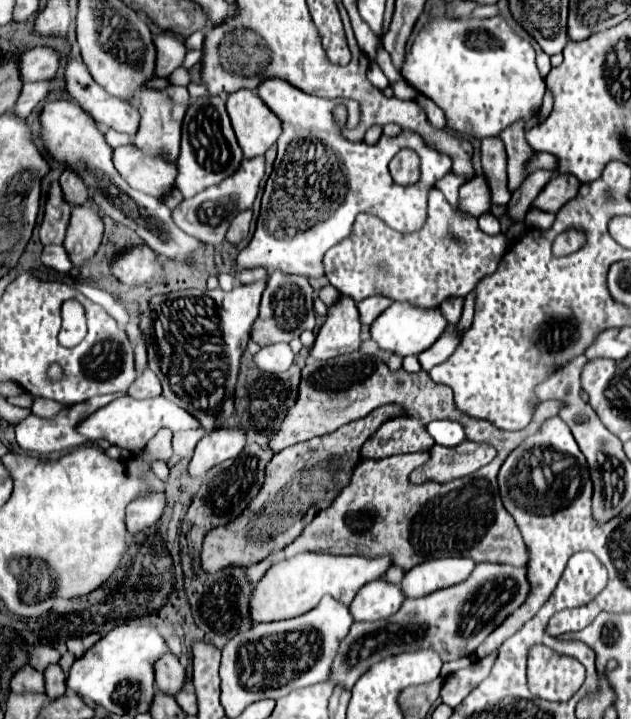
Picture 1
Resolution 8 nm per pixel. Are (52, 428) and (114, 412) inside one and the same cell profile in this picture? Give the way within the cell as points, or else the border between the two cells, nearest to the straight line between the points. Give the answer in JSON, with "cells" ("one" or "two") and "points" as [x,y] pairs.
{"cells":"two","points":[[89,443],[88,437],[79,433],[79,425],[93,415],[95,411],[114,401]]}

